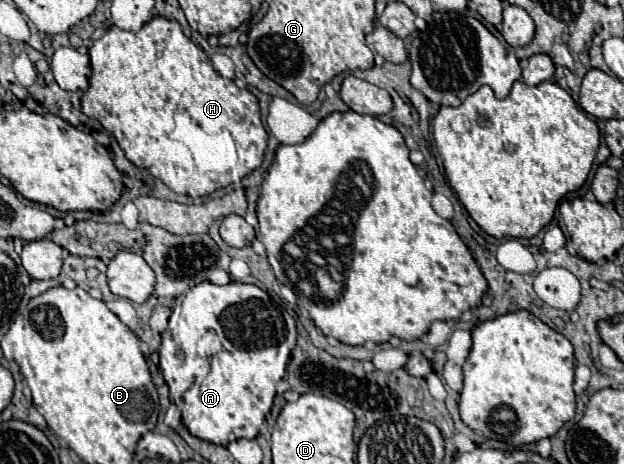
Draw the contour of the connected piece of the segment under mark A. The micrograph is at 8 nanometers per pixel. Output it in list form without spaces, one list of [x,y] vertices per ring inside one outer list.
[[[205,281],[191,287],[171,309],[169,327],[161,335],[159,349],[159,369],[169,385],[171,401],[183,413],[183,425],[189,433],[223,447],[237,439],[255,439],[273,405],[275,385],[285,375],[295,337],[295,319],[257,285],[235,281],[213,285]]]

